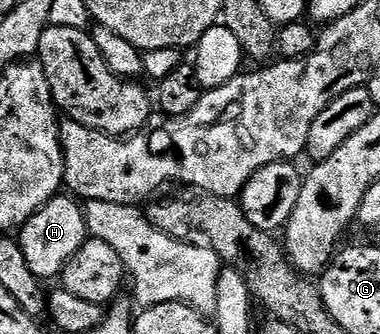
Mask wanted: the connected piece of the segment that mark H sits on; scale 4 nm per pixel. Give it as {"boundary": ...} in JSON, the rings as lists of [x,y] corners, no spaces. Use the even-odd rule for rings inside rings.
{"boundary":[[[56,195],[33,214],[22,229],[18,230],[17,240],[21,251],[25,251],[25,260],[29,263],[33,275],[41,279],[58,278],[65,263],[77,255],[77,251],[88,240],[87,214],[84,206],[74,196]]]}

